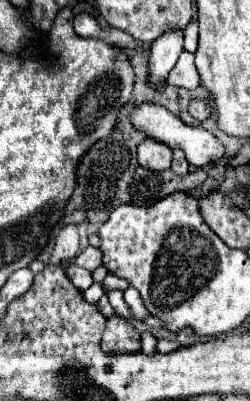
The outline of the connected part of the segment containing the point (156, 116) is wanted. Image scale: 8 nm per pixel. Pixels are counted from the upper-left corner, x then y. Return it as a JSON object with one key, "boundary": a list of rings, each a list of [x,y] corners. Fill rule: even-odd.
{"boundary":[[[138,105],[132,113],[132,123],[138,129],[144,129],[144,133],[152,139],[160,139],[166,145],[180,147],[186,153],[188,163],[192,163],[194,167],[204,167],[206,163],[216,163],[218,159],[222,159],[222,141],[216,139],[210,131],[202,129],[202,127],[190,127],[186,125],[182,119],[178,119],[174,113],[170,113],[168,109],[164,109],[162,105]]]}

